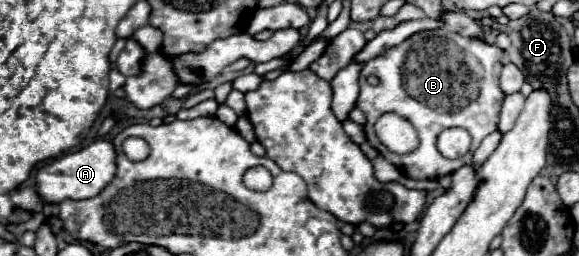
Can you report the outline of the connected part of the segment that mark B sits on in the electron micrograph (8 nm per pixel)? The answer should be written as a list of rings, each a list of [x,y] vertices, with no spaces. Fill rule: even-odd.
[[[428,30],[412,34],[400,46],[386,50],[382,56],[366,62],[360,72],[360,96],[356,100],[356,108],[360,108],[368,122],[364,126],[368,142],[402,174],[414,180],[428,180],[428,178],[442,178],[446,174],[454,174],[458,168],[472,162],[472,152],[480,146],[480,142],[492,134],[498,126],[498,116],[502,108],[502,90],[498,86],[498,76],[502,68],[502,50],[496,44],[488,44],[484,40],[470,40],[460,36],[458,32],[448,30]],[[368,76],[378,76],[380,84],[370,86],[366,82]],[[396,112],[412,122],[418,132],[420,146],[404,156],[390,152],[376,136],[374,124],[376,120],[386,114]],[[446,128],[464,128],[472,136],[470,152],[462,158],[442,158],[436,148],[438,134]]]

